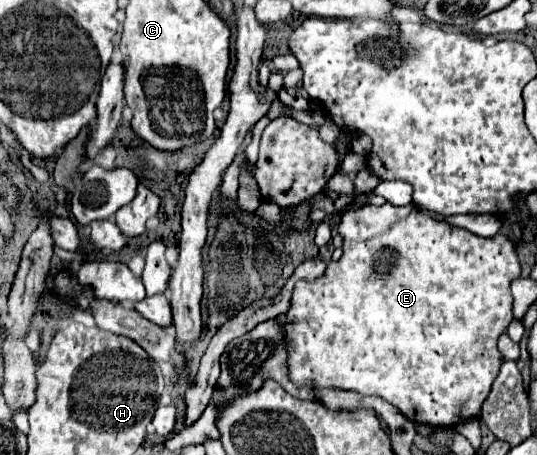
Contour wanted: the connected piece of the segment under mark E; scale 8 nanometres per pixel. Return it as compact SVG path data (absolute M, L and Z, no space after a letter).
M392 203L376 205L362 205L350 213L344 213L338 225L338 233L344 237L342 257L338 263L330 263L326 273L316 279L314 283L298 281L292 295L292 307L286 313L284 333L290 339L288 349L288 367L290 379L296 387L338 387L338 389L354 389L362 395L378 395L392 403L402 415L412 419L414 423L428 423L434 427L450 427L458 425L466 419L478 417L484 399L490 393L490 387L498 375L498 369L504 361L500 355L496 341L500 333L504 333L512 321L512 295L510 295L510 281L520 277L520 263L516 251L506 235L496 233L494 237L480 237L468 229L450 225L446 221L434 219L428 213L414 207L414 203L396 207Z

